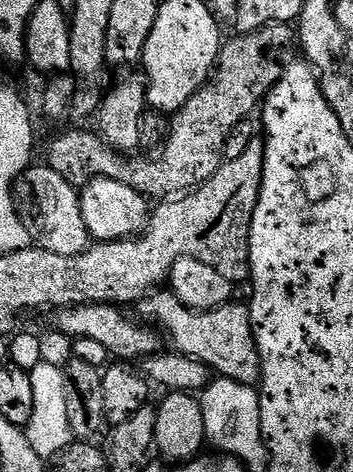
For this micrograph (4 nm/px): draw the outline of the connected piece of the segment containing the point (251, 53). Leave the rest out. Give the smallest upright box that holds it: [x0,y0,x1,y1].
[47,24,294,202]

